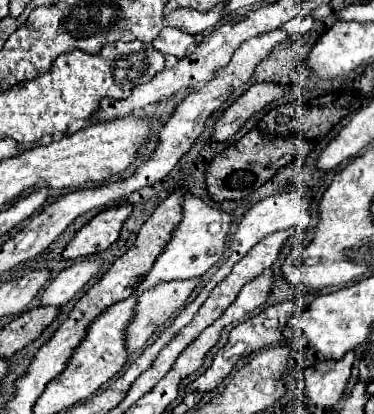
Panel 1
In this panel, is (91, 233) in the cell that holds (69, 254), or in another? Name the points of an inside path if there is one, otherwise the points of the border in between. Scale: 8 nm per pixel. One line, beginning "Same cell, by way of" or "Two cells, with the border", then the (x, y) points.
Same cell, by way of (81, 238)

